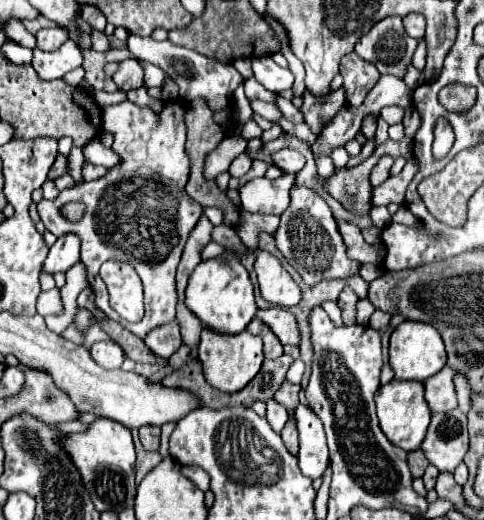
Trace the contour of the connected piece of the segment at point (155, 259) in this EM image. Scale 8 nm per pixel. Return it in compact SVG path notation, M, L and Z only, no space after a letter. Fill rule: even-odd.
M123 101L117 105L107 105L101 109L101 129L107 133L113 133L113 151L119 155L119 163L111 169L107 169L107 175L99 177L97 181L83 181L81 185L77 183L71 189L65 189L59 193L55 201L41 201L37 203L39 217L43 225L57 237L63 233L77 233L81 237L81 261L87 267L89 273L89 285L95 293L95 303L97 307L111 319L119 321L127 331L133 335L145 339L145 335L161 327L163 323L171 323L175 319L175 307L177 307L177 289L175 289L175 271L177 263L183 253L183 245L199 221L203 207L195 203L187 193L185 193L185 183L189 175L189 157L185 153L185 123L183 123L183 113L187 105L183 101L171 101L165 103L159 113L155 113L149 107L139 107L131 101ZM67 203L83 203L85 213L79 221L69 221L63 217L63 207ZM109 259L121 259L129 265L135 267L139 277L143 279L145 287L145 317L139 323L127 323L121 319L111 307L109 307L109 295L105 289L105 283L99 277L99 267L109 261Z

